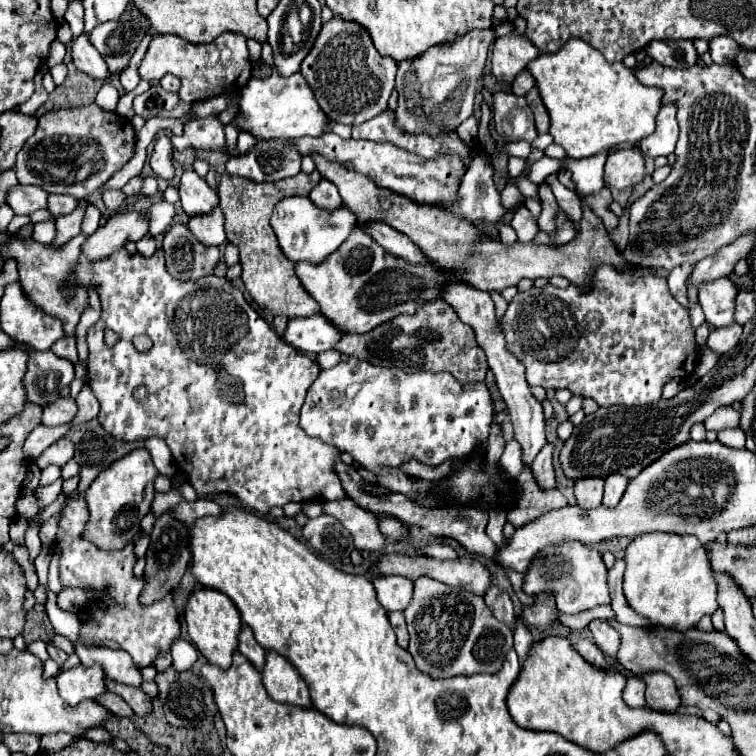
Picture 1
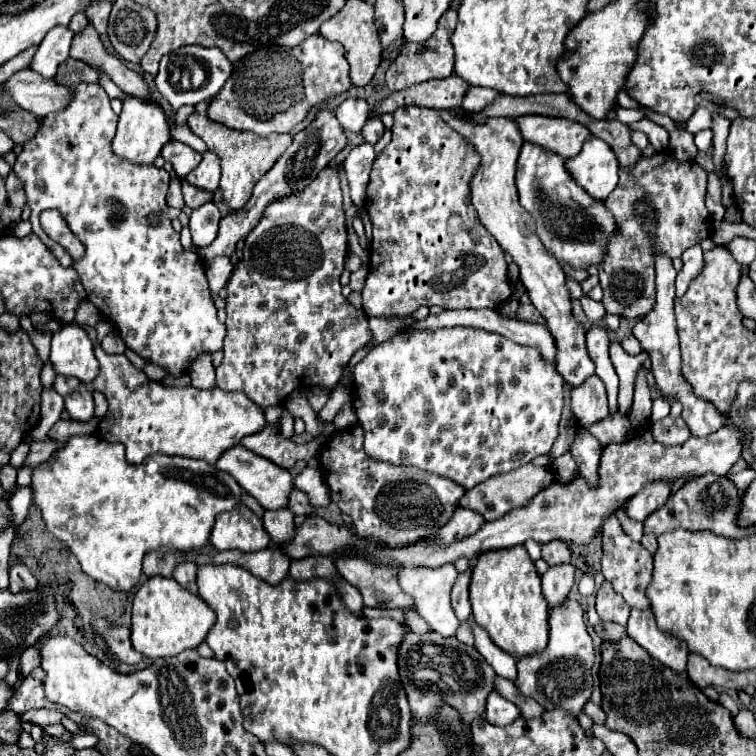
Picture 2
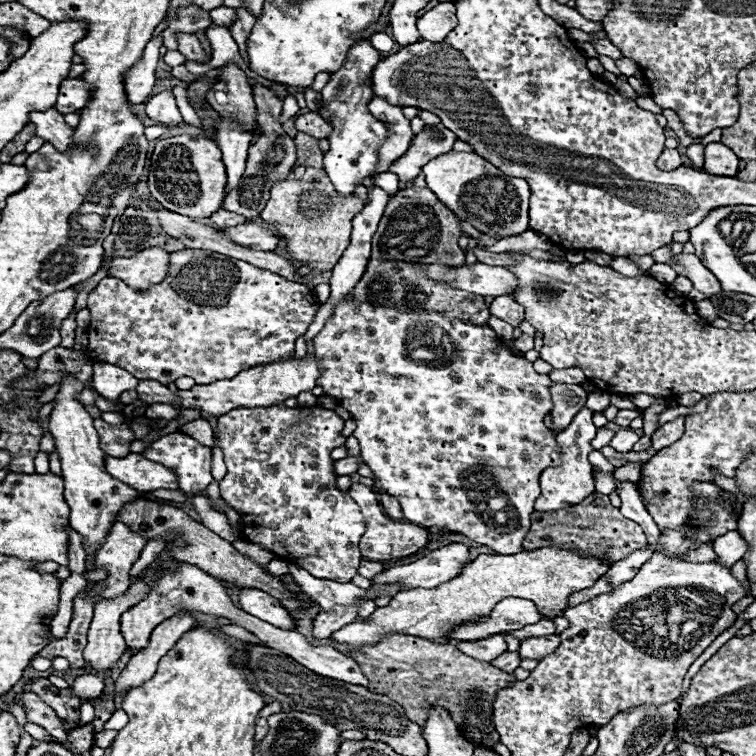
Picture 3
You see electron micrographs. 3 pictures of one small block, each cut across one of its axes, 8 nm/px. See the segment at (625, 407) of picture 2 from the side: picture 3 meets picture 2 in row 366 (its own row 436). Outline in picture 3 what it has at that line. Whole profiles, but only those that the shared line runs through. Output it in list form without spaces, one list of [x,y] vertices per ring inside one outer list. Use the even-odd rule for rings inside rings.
[[[618,430],[616,436],[612,438],[610,446],[616,450],[616,452],[630,452],[632,446],[638,442],[638,434],[632,432],[632,430]]]

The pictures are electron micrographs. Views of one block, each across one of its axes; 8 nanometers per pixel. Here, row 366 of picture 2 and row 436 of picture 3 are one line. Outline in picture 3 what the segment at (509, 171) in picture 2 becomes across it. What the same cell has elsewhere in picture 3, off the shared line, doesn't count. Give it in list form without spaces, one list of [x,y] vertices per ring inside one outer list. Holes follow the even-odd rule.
[[[582,408],[576,418],[572,420],[572,424],[568,428],[564,428],[562,432],[556,434],[556,440],[562,448],[562,464],[556,468],[546,468],[540,476],[540,488],[542,494],[538,496],[534,508],[538,512],[548,512],[548,510],[560,510],[560,508],[568,508],[574,504],[580,504],[588,494],[594,492],[594,480],[592,480],[592,464],[588,462],[588,454],[594,450],[592,448],[592,440],[596,436],[596,426],[592,424],[592,410]]]

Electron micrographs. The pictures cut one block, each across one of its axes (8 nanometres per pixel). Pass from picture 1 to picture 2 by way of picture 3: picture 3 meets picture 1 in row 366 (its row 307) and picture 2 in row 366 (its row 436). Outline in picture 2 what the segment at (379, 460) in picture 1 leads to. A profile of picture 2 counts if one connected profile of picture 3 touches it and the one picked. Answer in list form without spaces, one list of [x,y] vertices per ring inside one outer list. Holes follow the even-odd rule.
[[[458,326],[458,328],[440,328],[434,332],[414,332],[408,336],[398,334],[398,336],[390,338],[388,342],[382,342],[380,346],[376,346],[354,368],[352,400],[354,400],[358,422],[362,424],[364,432],[366,432],[364,450],[368,456],[372,456],[374,460],[384,460],[384,462],[398,464],[398,466],[416,466],[416,468],[428,470],[432,474],[436,472],[440,476],[454,480],[456,484],[460,484],[464,488],[474,488],[476,484],[488,480],[494,474],[510,472],[512,468],[528,464],[528,462],[532,462],[532,458],[550,452],[554,440],[558,438],[558,424],[560,424],[562,404],[564,404],[564,380],[562,380],[560,372],[556,370],[556,366],[552,362],[544,360],[544,356],[540,356],[540,352],[536,348],[520,346],[494,332]]]

